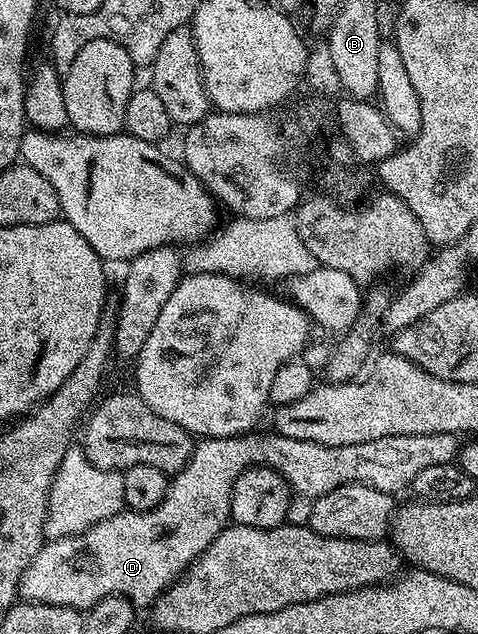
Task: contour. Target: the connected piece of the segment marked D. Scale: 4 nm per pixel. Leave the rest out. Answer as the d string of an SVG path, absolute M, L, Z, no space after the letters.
M443 432L442 434L402 434L401 436L387 436L386 438L374 438L374 442L362 442L361 444L351 444L350 446L322 446L318 442L304 442L298 438L286 438L279 434L271 434L272 436L256 436L257 434L245 434L243 436L210 436L201 439L199 443L193 447L190 462L182 469L181 472L175 473L171 477L168 490L162 502L158 502L158 506L154 506L145 512L133 512L125 510L114 514L110 518L106 518L102 522L98 522L94 526L90 526L84 532L79 532L73 536L57 536L49 539L38 550L38 554L34 554L34 562L30 562L30 566L26 566L26 570L22 570L22 578L20 579L20 590L18 593L21 601L30 604L53 604L54 606L66 606L67 608L75 608L77 610L87 610L92 608L98 602L102 602L102 598L107 596L124 596L131 604L135 604L137 609L144 610L155 604L156 599L163 595L164 591L183 576L191 564L200 557L210 546L210 542L214 542L214 538L218 538L218 534L229 523L232 515L232 487L234 482L244 473L246 468L255 468L257 466L267 466L273 468L281 478L288 481L289 489L293 493L308 496L307 498L315 498L322 494L330 494L330 490L338 490L338 486L346 486L347 484L365 484L366 486L374 486L374 490L382 490L383 492L391 492L399 494L400 491L411 489L414 477L422 470L426 470L426 466L442 466L443 464L453 463L459 457L462 447L462 440L455 432Z

